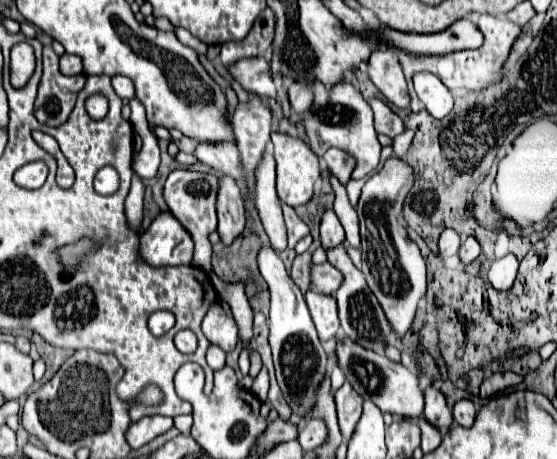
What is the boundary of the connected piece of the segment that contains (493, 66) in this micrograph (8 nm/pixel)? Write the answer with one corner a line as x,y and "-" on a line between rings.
489,16
489,18
481,18
479,20
479,30
485,34
485,42
481,48
477,50
461,50
461,52
453,52
453,54
445,54
445,56
429,56
429,58
417,58
415,54
407,54
399,48
393,48
393,52
399,56
401,60
401,66
403,66
403,72
405,72
405,78
407,78
408,91
410,100
410,109
413,112
419,112
421,110
421,102
413,87
413,76
417,72
431,72
435,74
449,90
471,90
471,92
477,92
477,90
483,90
495,82
499,82
501,78
501,70
509,58
509,52
511,52
511,46
513,42
517,40
517,36
521,34
521,26
513,24
507,20
507,16

